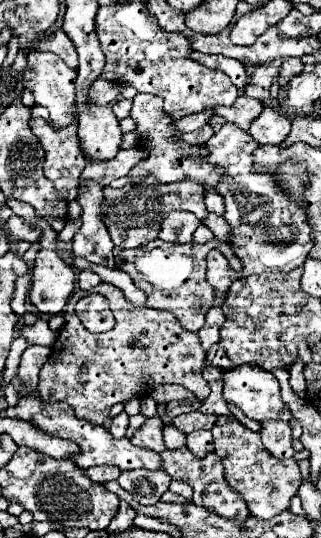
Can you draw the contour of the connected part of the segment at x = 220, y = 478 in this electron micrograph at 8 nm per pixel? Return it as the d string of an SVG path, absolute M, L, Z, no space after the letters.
M183 446L183 448L177 448L177 450L163 450L161 458L163 458L163 470L169 472L169 476L173 480L183 480L193 488L193 492L195 492L193 500L191 500L193 504L197 504L201 508L207 508L211 512L219 512L219 516L231 518L231 520L245 520L249 516L247 504L241 498L241 494L233 492L229 488L229 484L225 482L223 464L221 464L221 460L219 460L219 456L215 452L211 452L203 460L199 460L199 458L191 456L191 450L187 446Z

